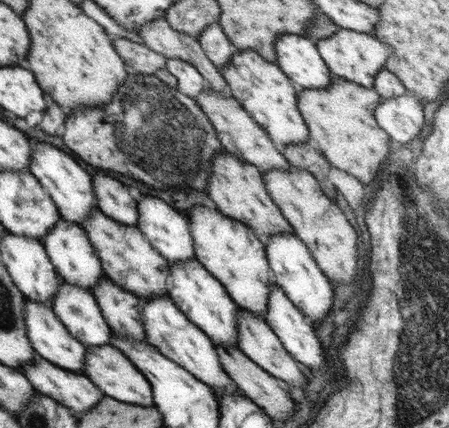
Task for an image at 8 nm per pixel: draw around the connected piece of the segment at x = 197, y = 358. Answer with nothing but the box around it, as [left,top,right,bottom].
[141,295,239,393]

